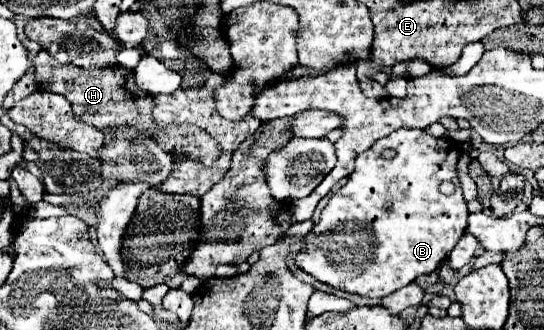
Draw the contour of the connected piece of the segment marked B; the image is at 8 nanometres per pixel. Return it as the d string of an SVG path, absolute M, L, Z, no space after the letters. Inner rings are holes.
M397 130L377 140L357 158L349 182L331 196L321 212L321 220L309 232L321 234L321 230L329 230L329 226L337 226L337 222L365 222L365 226L377 234L377 262L373 262L373 266L345 266L345 270L333 270L333 266L325 262L325 254L321 254L321 258L313 254L309 266L305 266L305 262L295 262L295 266L333 290L365 298L389 296L417 276L435 272L467 230L469 212L455 170L459 156L461 146L457 142L433 138L425 130ZM385 150L393 150L395 158L387 160L383 156ZM445 180L455 184L451 196L439 190L439 184Z

